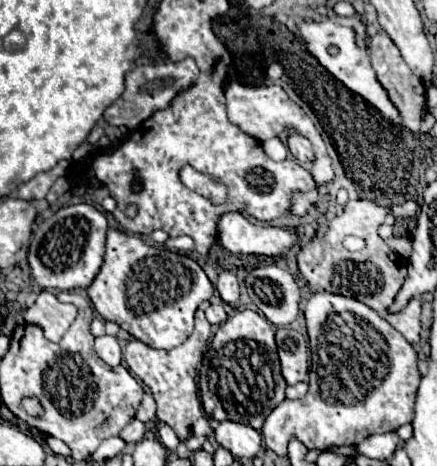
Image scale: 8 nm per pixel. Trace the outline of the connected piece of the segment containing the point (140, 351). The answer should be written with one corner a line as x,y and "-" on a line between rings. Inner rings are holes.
197,310
193,334
181,346
175,346
171,350
157,350
157,348
149,348
139,340
131,340
125,348
125,360
131,372
143,380
143,384
151,390
157,402
157,422
171,426
179,442
185,442
187,438
191,438
191,428
195,420
203,416
203,408
197,396
197,390
199,390
197,372
203,360
203,350
209,344
209,338
211,338
211,324
207,322
203,310

